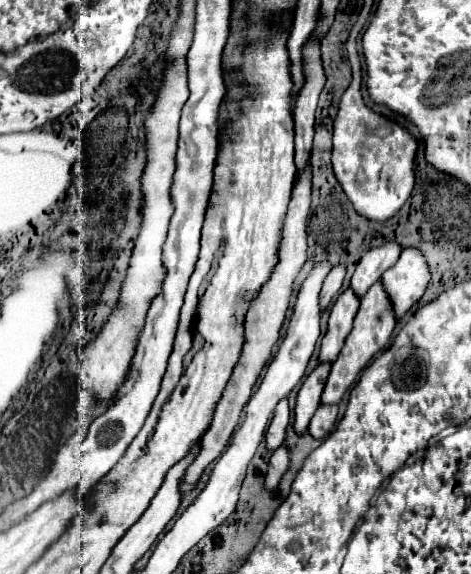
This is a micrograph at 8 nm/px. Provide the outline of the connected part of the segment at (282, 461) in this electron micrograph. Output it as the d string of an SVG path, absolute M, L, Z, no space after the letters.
M279 447L279 449L273 453L273 457L271 457L271 461L269 461L269 471L267 471L267 477L265 477L265 489L267 489L267 491L277 489L283 473L287 471L287 465L289 465L289 455L287 455L287 453L289 453L289 451L287 451L285 447Z

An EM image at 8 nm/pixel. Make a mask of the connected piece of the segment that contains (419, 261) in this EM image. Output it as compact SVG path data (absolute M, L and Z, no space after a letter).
M417 249L401 251L397 263L381 277L385 293L393 305L395 319L401 319L423 297L431 279L425 257Z

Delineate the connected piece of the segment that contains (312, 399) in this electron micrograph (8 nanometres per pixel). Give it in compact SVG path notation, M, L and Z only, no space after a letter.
M321 363L303 383L297 395L297 407L295 407L295 423L293 429L297 435L303 435L307 431L307 425L311 417L315 415L315 409L321 405L321 393L325 387L325 381L329 377L329 363Z

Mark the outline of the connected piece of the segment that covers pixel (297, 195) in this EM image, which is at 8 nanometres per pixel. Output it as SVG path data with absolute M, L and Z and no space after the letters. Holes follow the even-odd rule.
M307 165L305 171L307 173L303 173L297 179L297 183L293 185L289 211L287 211L287 219L285 219L285 227L283 227L283 241L281 241L281 247L279 247L279 263L275 265L275 269L271 273L271 279L263 285L263 289L259 291L259 297L255 299L255 303L249 309L247 323L245 323L247 337L245 337L245 345L243 345L243 353L241 353L239 365L235 367L235 371L231 375L231 381L227 383L227 389L225 389L225 393L223 393L223 397L221 397L221 401L219 401L219 405L215 409L213 423L211 423L209 431L205 433L205 437L201 441L201 449L195 455L195 461L191 461L191 465L187 467L185 475L181 477L183 479L181 485L179 485L181 495L185 495L185 493L189 493L191 489L197 487L205 467L209 463L213 463L225 451L225 447L229 445L229 439L231 439L231 435L235 433L235 429L239 425L241 411L247 405L249 397L253 395L253 387L259 381L261 371L273 359L273 349L281 339L281 327L283 327L283 321L285 321L285 315L287 315L289 297L293 293L293 281L299 275L299 271L301 271L301 267L303 267L303 263L307 259L305 223L307 223L307 217L311 215L311 209L309 209L309 203L311 203L311 165ZM279 321L281 321L281 325L279 325Z

